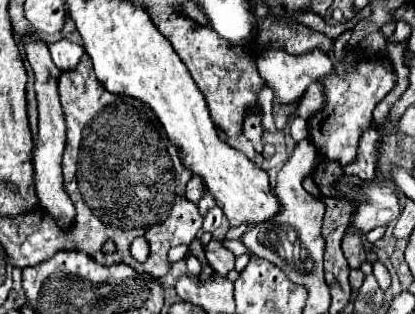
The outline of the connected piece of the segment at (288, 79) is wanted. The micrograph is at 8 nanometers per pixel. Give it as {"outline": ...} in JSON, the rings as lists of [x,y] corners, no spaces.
{"outline":[[[266,50],[264,56],[260,56],[256,64],[258,64],[258,72],[264,78],[266,86],[274,90],[274,104],[280,104],[280,106],[298,102],[312,82],[320,80],[334,68],[332,58],[322,50],[312,50],[306,54],[298,54],[298,56],[288,54],[284,50]]]}

